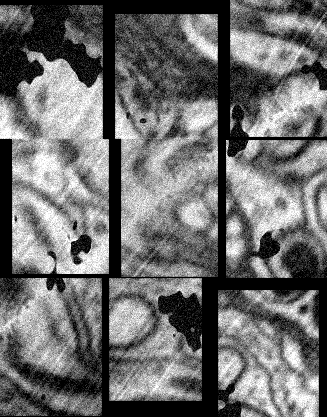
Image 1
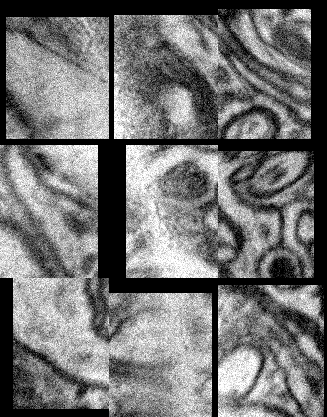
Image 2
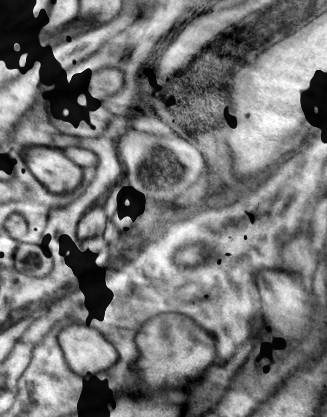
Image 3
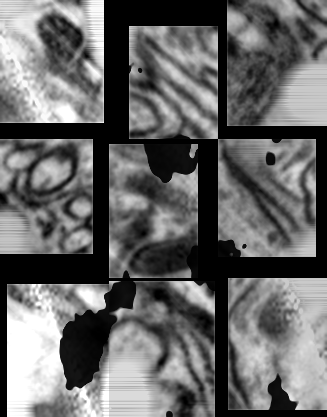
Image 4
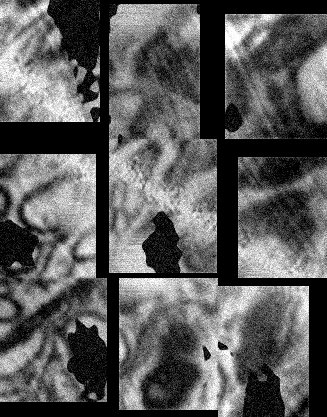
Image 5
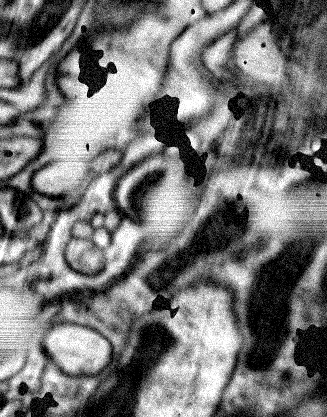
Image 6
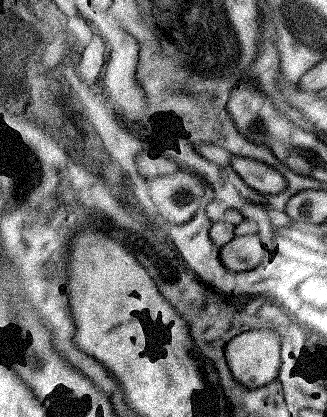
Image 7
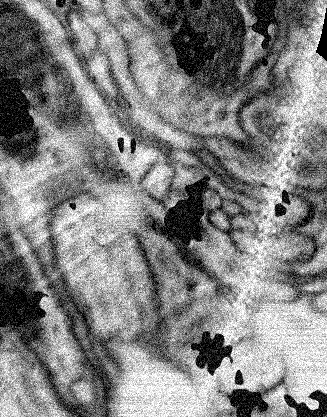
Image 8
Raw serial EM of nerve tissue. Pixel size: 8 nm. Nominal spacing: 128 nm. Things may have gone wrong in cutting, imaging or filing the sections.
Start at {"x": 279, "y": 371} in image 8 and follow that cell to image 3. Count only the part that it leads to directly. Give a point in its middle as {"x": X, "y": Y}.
{"x": 86, "y": 350}

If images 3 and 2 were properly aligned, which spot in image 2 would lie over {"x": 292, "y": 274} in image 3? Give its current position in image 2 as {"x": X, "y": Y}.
{"x": 17, "y": 277}

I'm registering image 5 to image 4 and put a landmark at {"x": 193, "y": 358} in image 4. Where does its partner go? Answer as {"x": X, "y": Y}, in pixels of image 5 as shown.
{"x": 46, "y": 344}

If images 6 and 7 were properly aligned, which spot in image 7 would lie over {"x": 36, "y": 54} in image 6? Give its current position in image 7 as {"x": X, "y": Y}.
{"x": 293, "y": 49}

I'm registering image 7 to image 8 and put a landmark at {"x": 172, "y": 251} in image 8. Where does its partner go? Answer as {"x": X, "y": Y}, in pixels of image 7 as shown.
{"x": 166, "y": 266}

